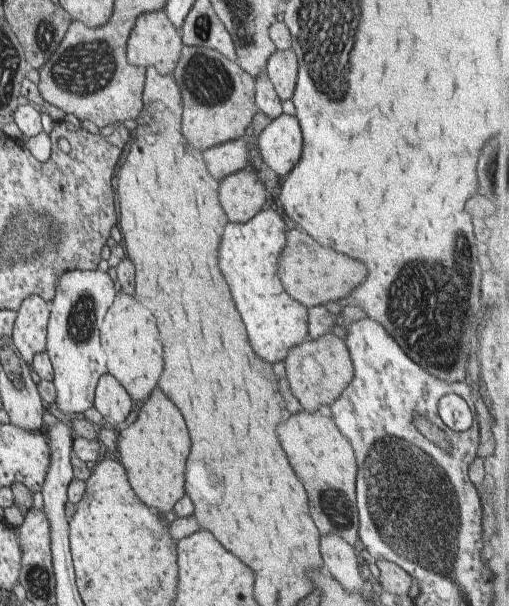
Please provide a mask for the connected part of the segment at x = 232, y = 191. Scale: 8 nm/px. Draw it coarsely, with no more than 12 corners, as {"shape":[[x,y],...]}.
{"shape":[[255,164],[220,181],[227,219],[247,223],[263,210]]}

